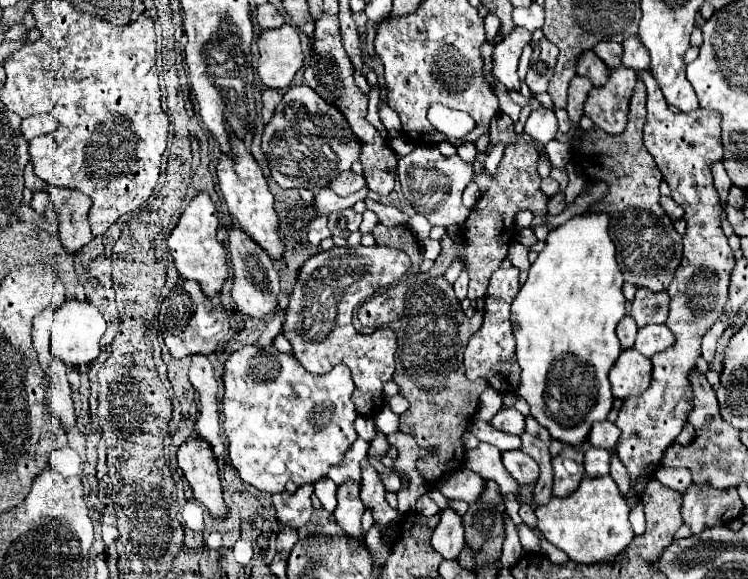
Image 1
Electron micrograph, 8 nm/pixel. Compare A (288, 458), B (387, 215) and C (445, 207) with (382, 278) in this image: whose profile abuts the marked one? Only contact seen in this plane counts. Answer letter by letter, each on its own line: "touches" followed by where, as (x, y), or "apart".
A: touches (328, 372)
B: apart
C: apart

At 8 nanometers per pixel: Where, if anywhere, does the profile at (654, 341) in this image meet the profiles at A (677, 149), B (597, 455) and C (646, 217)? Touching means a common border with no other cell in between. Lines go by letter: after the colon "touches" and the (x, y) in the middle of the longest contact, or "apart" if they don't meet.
A: touches (670, 345)
B: apart
C: apart

